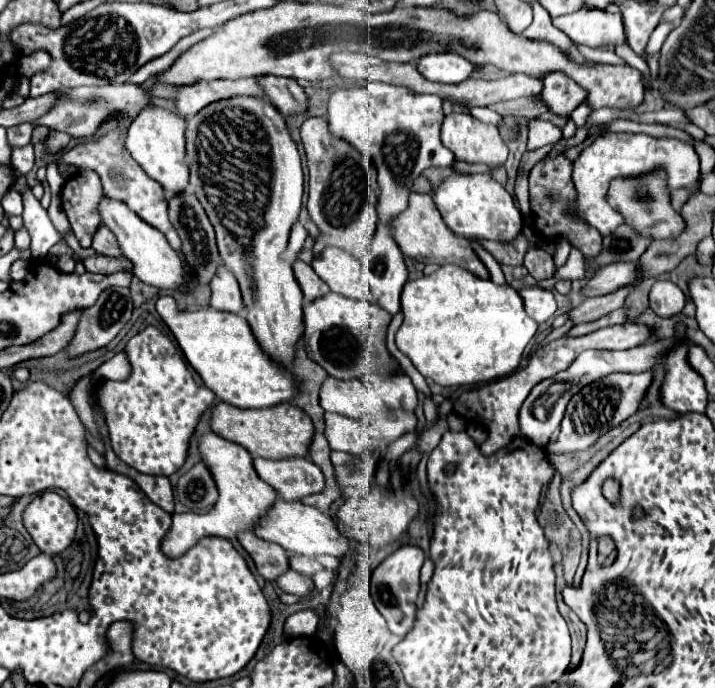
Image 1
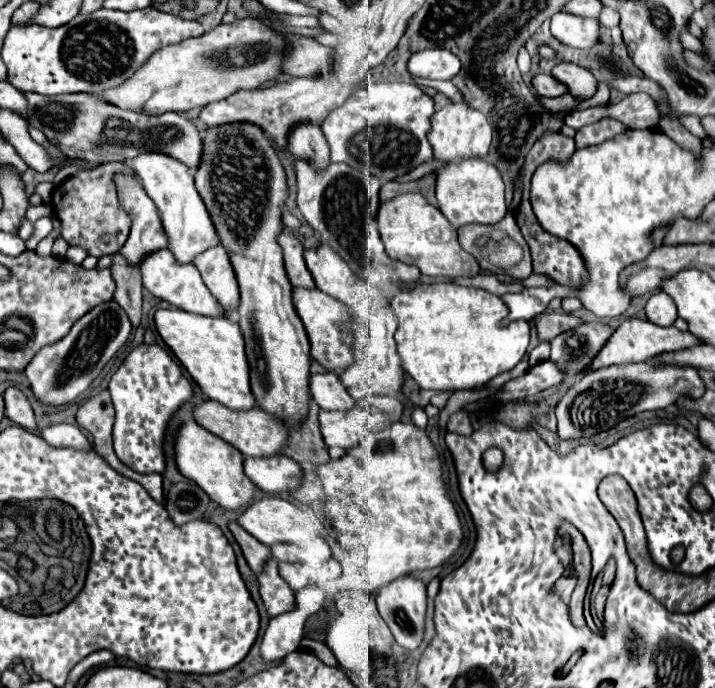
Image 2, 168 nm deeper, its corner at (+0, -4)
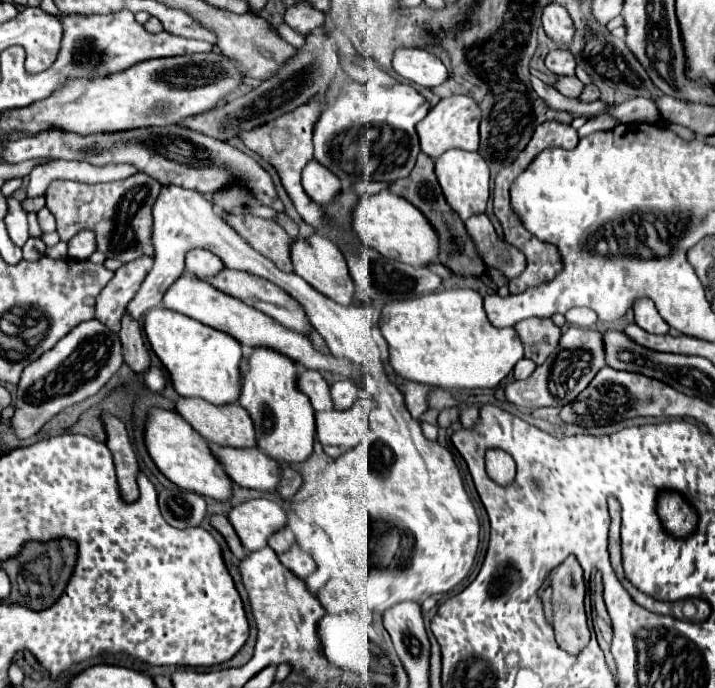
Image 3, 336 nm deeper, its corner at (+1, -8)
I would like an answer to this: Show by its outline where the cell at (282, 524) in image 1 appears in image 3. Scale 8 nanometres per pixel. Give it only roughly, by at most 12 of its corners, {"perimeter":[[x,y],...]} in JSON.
{"perimeter":[[251,499],[227,515],[247,551],[267,547],[287,527],[271,499]]}

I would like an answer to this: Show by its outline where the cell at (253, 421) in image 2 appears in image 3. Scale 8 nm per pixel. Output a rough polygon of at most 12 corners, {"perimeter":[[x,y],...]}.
{"perimeter":[[205,399],[177,401],[177,413],[211,443],[257,447],[249,413]]}

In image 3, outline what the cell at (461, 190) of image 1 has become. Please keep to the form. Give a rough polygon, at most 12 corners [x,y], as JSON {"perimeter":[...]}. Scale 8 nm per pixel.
{"perimeter":[[451,149],[435,161],[449,207],[485,213],[491,173],[479,153]]}

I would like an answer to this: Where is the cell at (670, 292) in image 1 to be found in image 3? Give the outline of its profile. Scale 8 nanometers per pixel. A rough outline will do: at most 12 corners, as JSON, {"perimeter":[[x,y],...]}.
{"perimeter":[[651,299],[635,301],[635,323],[649,333],[669,331]]}

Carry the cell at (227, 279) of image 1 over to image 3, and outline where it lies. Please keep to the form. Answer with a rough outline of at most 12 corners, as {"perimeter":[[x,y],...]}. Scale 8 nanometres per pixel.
{"perimeter":[[195,249],[185,259],[185,271],[213,279],[223,261],[211,251]]}

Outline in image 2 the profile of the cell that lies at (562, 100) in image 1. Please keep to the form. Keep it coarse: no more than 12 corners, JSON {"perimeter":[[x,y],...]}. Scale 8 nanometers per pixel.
{"perimeter":[[562,61],[552,69],[570,93],[588,99],[596,93],[596,79],[588,69]]}

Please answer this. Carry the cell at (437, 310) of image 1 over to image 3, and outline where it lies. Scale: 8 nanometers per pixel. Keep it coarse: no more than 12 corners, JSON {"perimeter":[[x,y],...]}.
{"perimeter":[[473,289],[387,303],[407,381],[491,389],[523,357]]}

